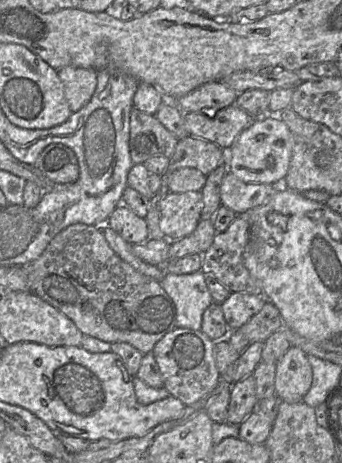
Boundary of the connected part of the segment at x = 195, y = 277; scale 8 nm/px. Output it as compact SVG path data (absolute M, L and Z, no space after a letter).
M202 270L176 275L165 272L161 285L176 307L176 327L201 330L202 317L213 298Z

